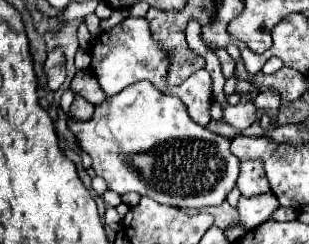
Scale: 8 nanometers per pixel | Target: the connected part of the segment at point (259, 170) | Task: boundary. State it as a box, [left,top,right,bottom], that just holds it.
[237,159,271,197]

